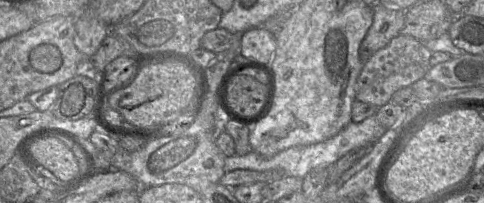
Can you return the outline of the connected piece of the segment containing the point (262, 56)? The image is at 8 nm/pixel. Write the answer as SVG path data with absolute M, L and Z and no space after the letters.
M251 28L241 34L241 55L248 63L270 64L276 50L276 37L262 28Z

